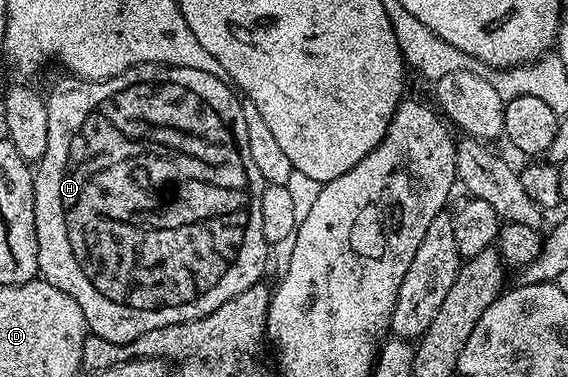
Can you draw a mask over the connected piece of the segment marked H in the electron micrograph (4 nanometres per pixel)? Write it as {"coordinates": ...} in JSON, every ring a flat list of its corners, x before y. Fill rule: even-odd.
{"coordinates":[[142,63,138,67,132,67,130,71,123,71,121,75,115,75,113,79,97,79,89,81,75,77,64,77,60,87,52,92,47,92,46,102,48,104,48,140,46,141,46,153,41,157,34,171,34,217,36,218,36,236,38,237,38,265,39,274,50,285,62,289,74,301,78,301,78,309,82,309,84,320,88,323,91,334,102,337,107,343,133,343,142,333,150,333,150,329,158,329,166,325,178,325,186,321,194,321,214,313,218,305,226,305,230,297,238,297,242,289,250,289,250,285,261,282,264,279,264,266,268,256,269,242,262,233,262,193,265,189,265,181,262,173,254,165,250,157,250,141,246,141,246,117,242,117,244,103,238,98,237,92,224,79,214,77,210,73,202,73,202,69,182,69,181,67,166,67,159,63]]}

